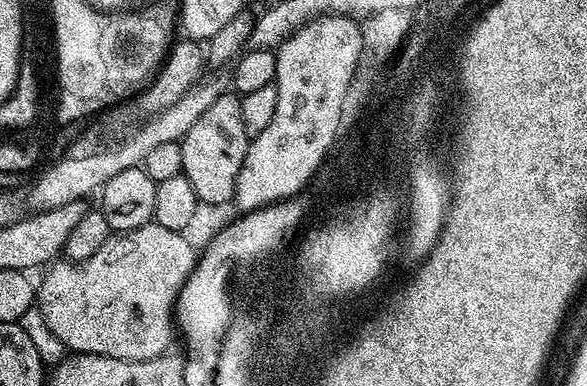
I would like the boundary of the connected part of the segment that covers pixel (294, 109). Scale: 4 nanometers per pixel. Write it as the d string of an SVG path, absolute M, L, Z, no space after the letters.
M316 16L303 25L298 32L292 32L286 40L281 41L275 49L277 53L276 85L279 90L279 103L275 105L275 118L271 118L267 130L263 134L252 137L247 150L247 158L243 158L243 170L239 170L237 189L233 195L235 204L248 213L258 208L265 208L280 200L288 199L285 192L285 164L291 154L293 140L297 138L297 130L319 130L319 122L335 122L343 120L345 99L349 96L349 87L353 84L353 75L357 72L357 63L363 55L361 43L361 25L352 16Z

